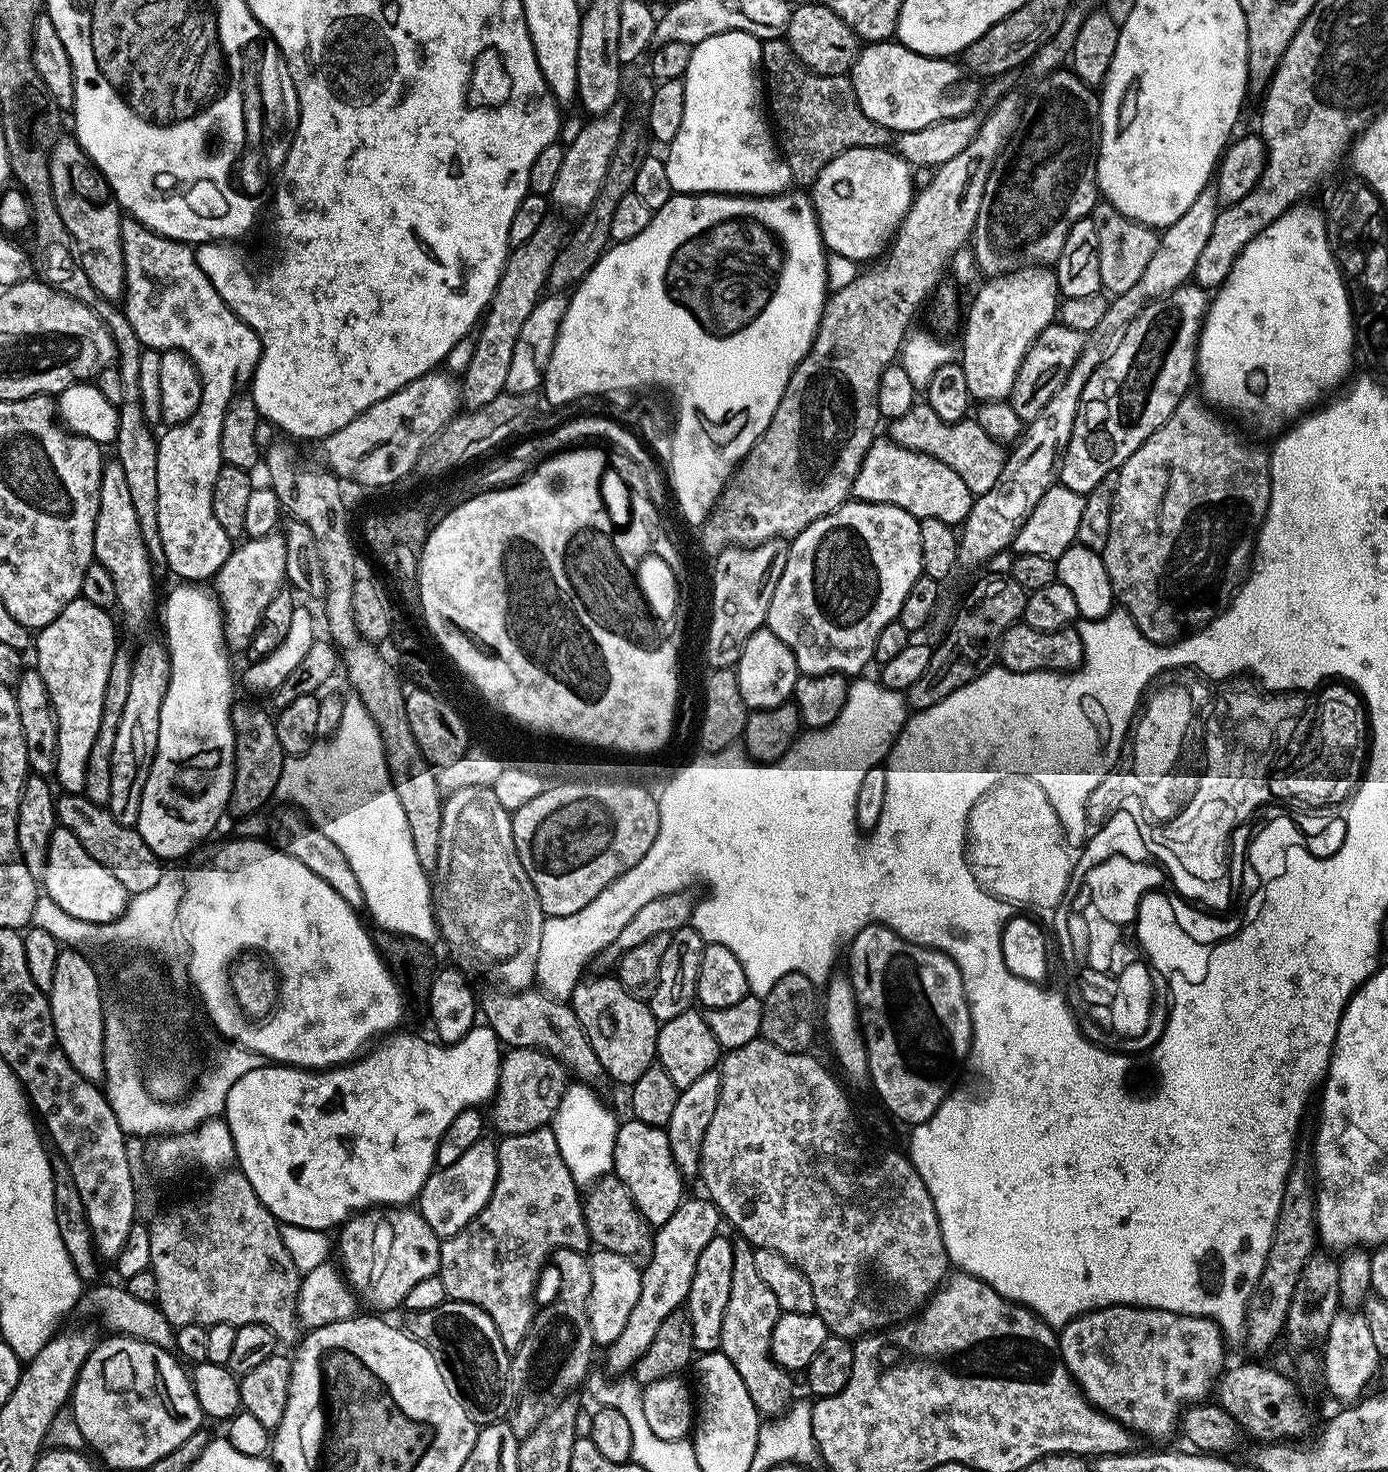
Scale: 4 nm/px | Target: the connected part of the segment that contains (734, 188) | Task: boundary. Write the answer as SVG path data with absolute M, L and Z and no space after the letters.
M728 32L716 34L706 38L705 41L698 42L692 49L690 66L683 74L684 89L686 90L686 110L682 114L682 127L678 129L678 134L672 139L672 143L667 145L666 174L670 174L670 186L676 194L727 194L729 196L778 196L789 191L788 184L793 183L792 171L785 162L783 155L778 147L778 141L770 127L769 117L766 115L766 100L762 95L760 62L760 46L762 41L758 37L746 32Z

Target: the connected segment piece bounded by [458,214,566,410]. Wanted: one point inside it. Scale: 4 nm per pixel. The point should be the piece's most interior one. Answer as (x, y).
(525, 276)

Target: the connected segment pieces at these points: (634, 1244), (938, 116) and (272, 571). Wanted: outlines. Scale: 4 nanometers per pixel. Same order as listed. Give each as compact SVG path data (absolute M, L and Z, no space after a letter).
M615 1174L606 1175L591 1185L582 1203L588 1239L597 1249L622 1254L627 1260L633 1260L637 1266L650 1262L654 1239L653 1225L638 1210L630 1190Z
M872 42L861 47L859 56L852 64L850 79L854 94L858 98L858 106L862 106L862 114L886 126L893 134L922 130L939 120L967 116L975 109L972 107L982 100L981 81L973 76L963 63L952 58L923 56L899 42Z
M269 534L245 539L229 551L214 577L215 595L224 618L224 643L233 653L243 653L260 625L266 606L286 584L287 542L283 535Z

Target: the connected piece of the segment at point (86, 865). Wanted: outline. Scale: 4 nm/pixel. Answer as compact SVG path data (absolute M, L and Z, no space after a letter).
M58 826L52 831L42 867L43 891L44 888L48 891L49 898L61 908L59 911L65 916L85 920L87 924L110 924L128 909L130 894L122 882L118 882L118 878L114 878L106 866L94 862L94 858L86 854L82 842L78 842L70 830Z

